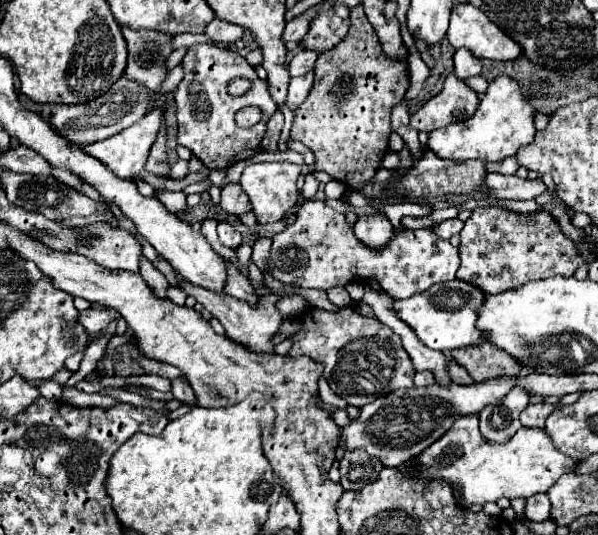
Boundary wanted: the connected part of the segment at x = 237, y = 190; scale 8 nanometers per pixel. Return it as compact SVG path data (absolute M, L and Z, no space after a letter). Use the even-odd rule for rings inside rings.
M228 183L222 187L222 197L220 197L220 207L228 215L242 215L250 211L250 201L248 195L242 191L240 183Z

